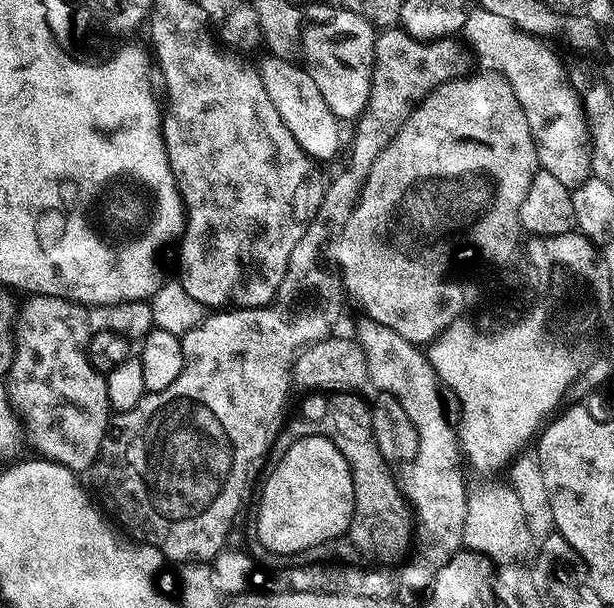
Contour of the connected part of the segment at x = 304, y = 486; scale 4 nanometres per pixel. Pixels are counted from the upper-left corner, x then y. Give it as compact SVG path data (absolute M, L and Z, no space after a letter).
M306 434L299 440L288 444L288 450L281 462L277 462L263 484L263 493L259 496L257 509L259 517L253 528L254 534L259 535L258 543L271 552L282 556L292 556L301 550L309 550L318 544L331 544L338 536L346 537L351 527L355 495L353 494L353 474L349 470L349 462L337 450L328 436Z

